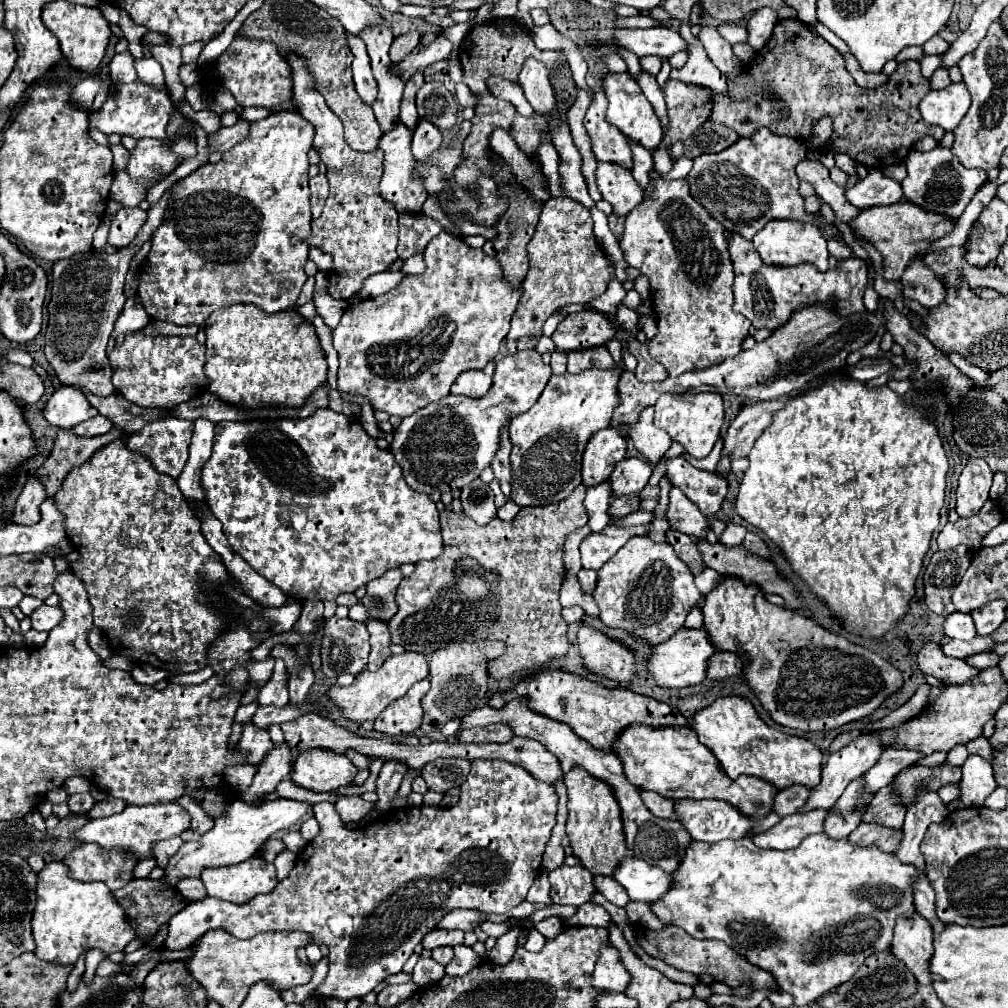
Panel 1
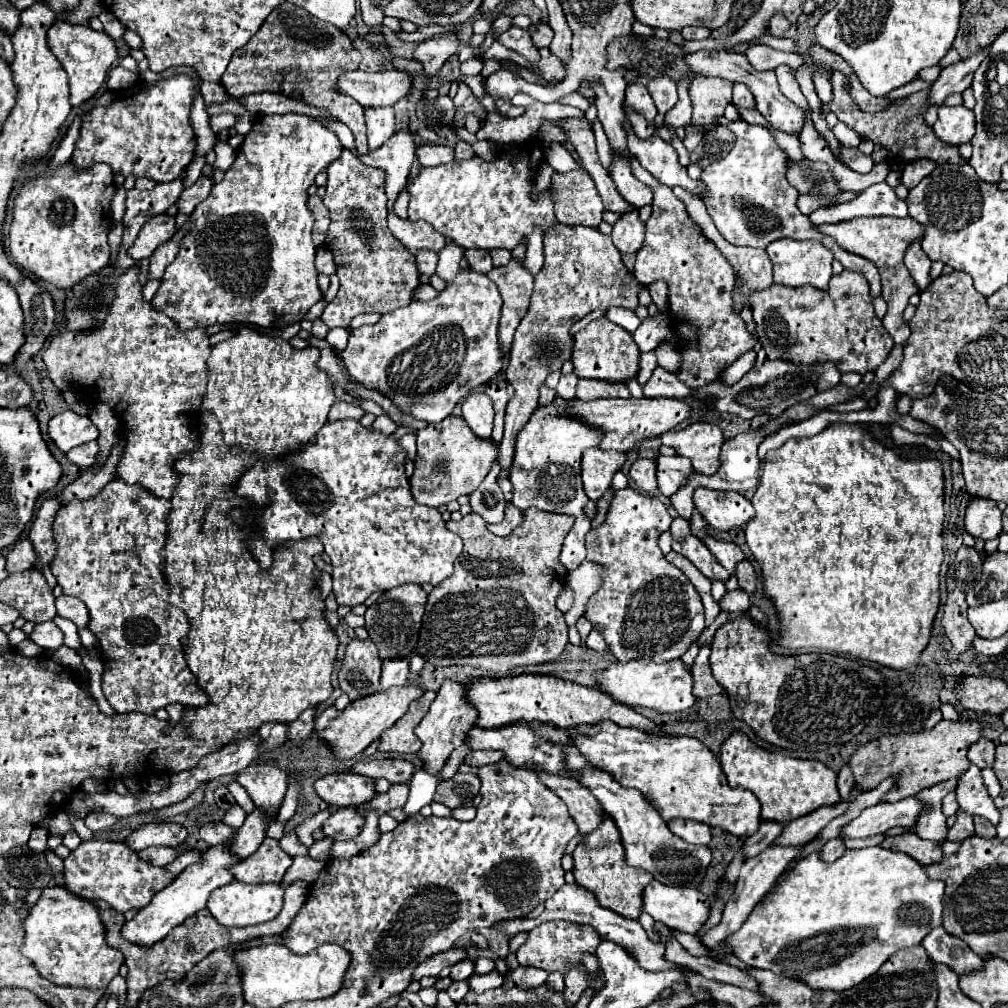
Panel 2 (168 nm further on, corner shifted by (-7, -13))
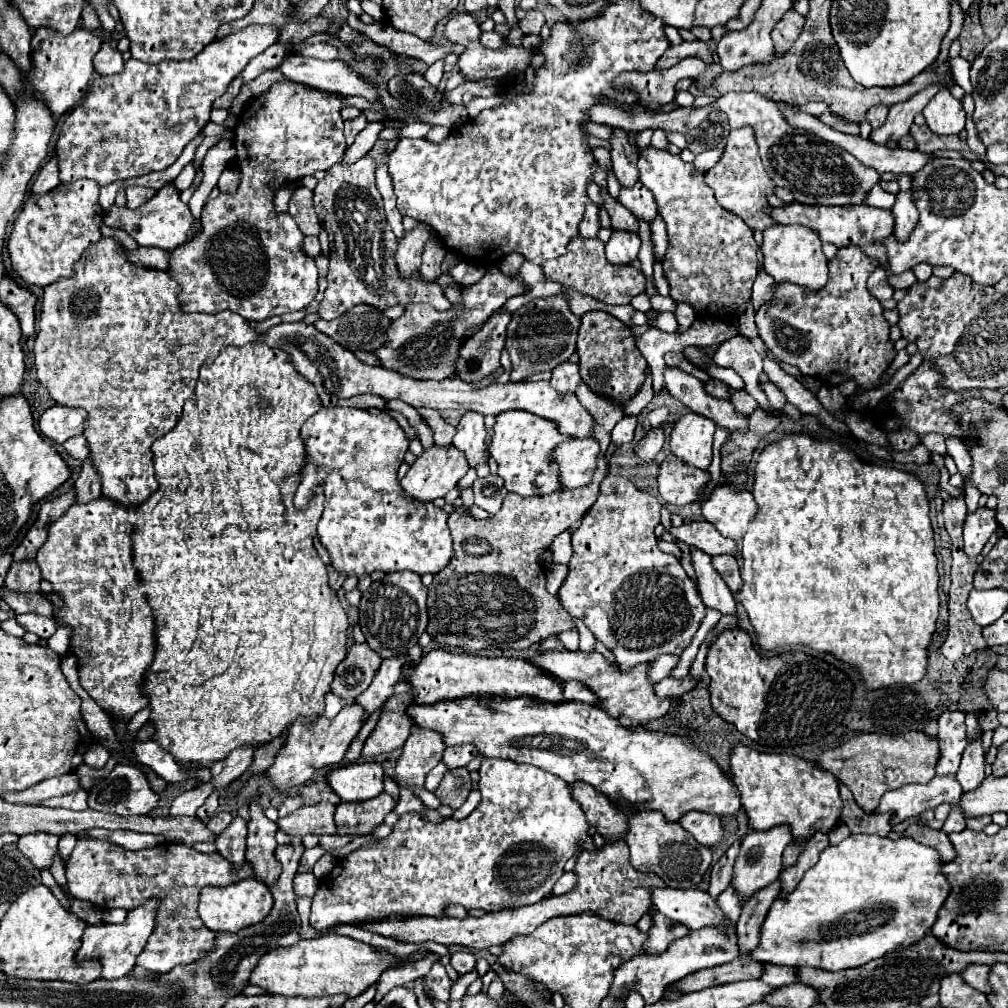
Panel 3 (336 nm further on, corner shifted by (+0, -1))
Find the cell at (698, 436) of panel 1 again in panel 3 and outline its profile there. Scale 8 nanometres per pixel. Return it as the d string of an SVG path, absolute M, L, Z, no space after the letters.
M697 413L683 415L679 425L673 425L669 449L679 461L707 471L711 465L711 445L713 445L715 423Z

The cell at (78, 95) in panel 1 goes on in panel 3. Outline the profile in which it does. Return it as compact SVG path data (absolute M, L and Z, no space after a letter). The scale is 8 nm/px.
M51 159L49 163L45 163L41 167L41 173L37 175L33 187L31 187L31 193L33 195L45 195L49 193L51 189L55 189L59 185L59 177L57 177L57 159Z

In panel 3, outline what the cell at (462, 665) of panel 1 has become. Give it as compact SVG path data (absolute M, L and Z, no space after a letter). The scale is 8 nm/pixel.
M413 725L411 737L397 761L393 781L409 791L413 791L413 787L423 787L427 773L441 761L443 751L445 743L439 733Z

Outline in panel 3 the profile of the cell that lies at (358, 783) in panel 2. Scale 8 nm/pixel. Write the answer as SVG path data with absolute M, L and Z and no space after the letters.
M351 763L327 773L329 785L341 801L367 801L383 791L385 771L379 763Z

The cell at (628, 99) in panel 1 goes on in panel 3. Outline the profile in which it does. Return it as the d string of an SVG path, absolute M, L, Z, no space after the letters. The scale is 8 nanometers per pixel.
M655 147L641 149L639 171L639 181L653 193L669 233L669 247L661 261L669 283L669 297L677 303L689 303L695 311L715 303L721 307L717 315L731 319L733 309L751 299L751 287L759 273L753 231L735 213L727 213L705 185L703 173L677 155L657 151Z

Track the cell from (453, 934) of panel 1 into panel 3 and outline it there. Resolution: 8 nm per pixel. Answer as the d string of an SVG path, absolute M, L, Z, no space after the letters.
M429 955L425 959L419 959L419 961L413 961L413 963L407 963L407 965L399 965L399 967L391 967L387 969L381 979L379 979L379 985L377 985L377 993L375 993L375 999L373 1003L377 1003L379 999L383 999L385 993L389 993L393 987L401 987L405 983L411 983L419 977L423 977L431 965L439 961L437 955Z

